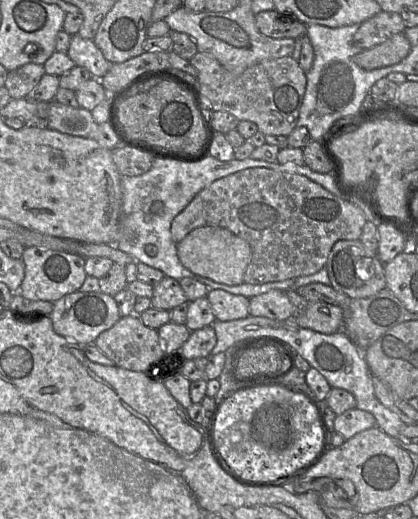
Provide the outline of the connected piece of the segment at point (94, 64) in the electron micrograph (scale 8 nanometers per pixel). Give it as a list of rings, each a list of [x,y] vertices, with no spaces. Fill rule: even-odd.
[[[78,34],[71,36],[67,55],[77,66],[84,67],[97,79],[104,77],[112,66],[93,40],[82,38]]]

